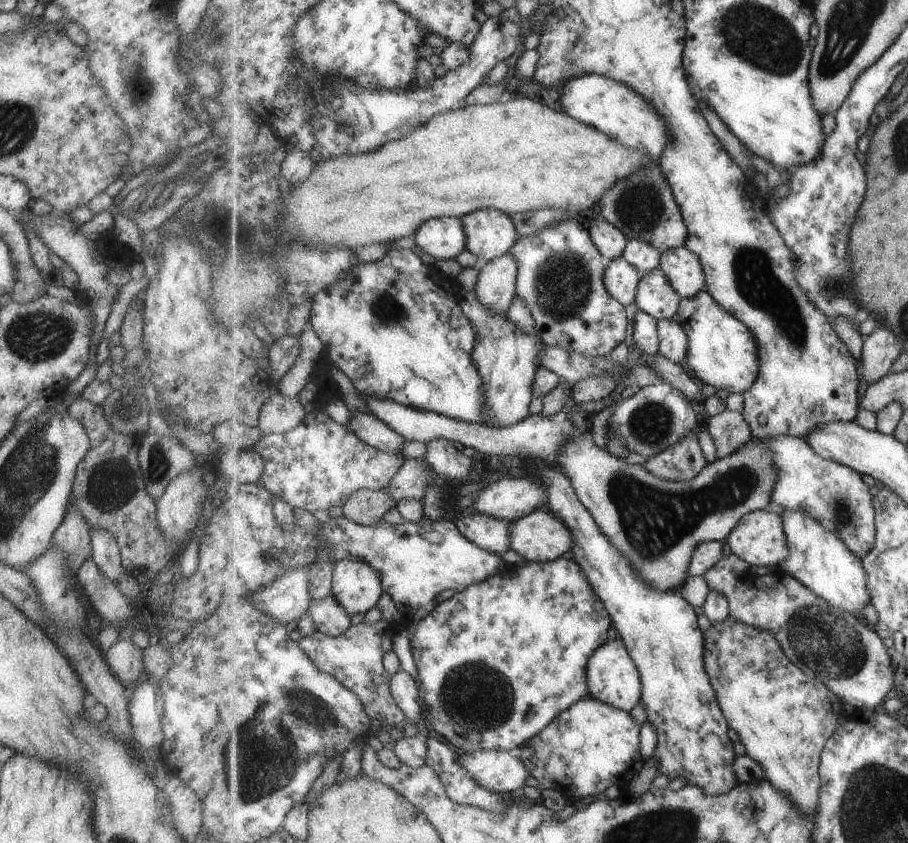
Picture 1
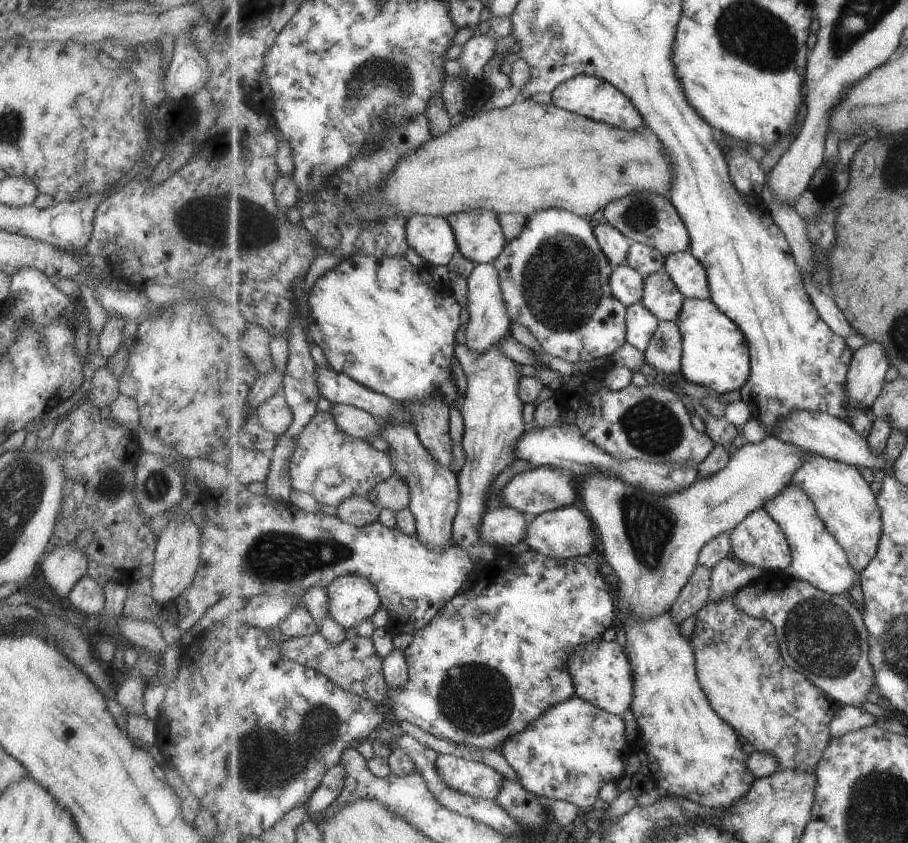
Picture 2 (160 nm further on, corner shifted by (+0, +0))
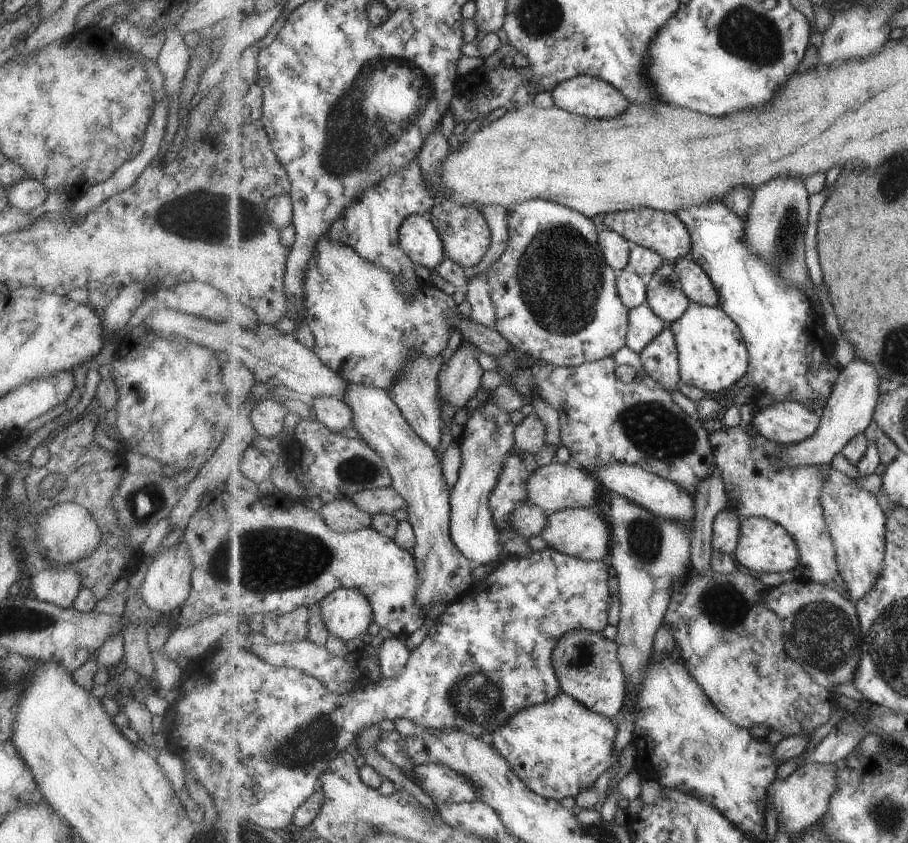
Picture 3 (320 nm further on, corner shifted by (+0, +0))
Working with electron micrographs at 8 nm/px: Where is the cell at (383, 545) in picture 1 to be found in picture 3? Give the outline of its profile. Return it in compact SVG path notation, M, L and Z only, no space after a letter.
M235 483L221 487L199 502L197 510L188 518L182 530L182 542L186 546L193 570L190 574L189 596L174 613L176 626L188 627L202 618L219 613L231 615L265 616L267 613L282 615L303 605L311 608L328 594L340 588L360 590L370 600L374 610L374 622L392 634L405 637L419 630L425 622L422 607L416 604L418 566L414 553L399 546L372 526L351 532L334 531L322 517L304 503L295 504L291 510L281 506L267 506L257 497L257 492L238 488Z

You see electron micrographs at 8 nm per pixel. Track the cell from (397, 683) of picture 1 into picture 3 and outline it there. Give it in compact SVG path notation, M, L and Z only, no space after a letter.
M391 634L388 639L384 639L379 647L379 652L378 660L380 661L383 676L385 678L401 676L411 654L407 644L405 644L404 637Z

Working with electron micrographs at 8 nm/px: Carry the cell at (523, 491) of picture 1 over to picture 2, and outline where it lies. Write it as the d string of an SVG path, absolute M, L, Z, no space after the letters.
M541 465L516 474L500 493L500 504L512 506L531 518L539 517L543 513L575 504L579 498L575 484L574 479L569 473L565 474L564 470Z

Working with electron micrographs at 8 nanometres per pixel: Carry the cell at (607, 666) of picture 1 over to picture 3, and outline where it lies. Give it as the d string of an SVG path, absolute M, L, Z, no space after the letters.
M581 629L567 633L557 643L552 656L562 690L595 712L609 718L616 717L628 696L619 653L620 646L616 641L609 640L601 631Z

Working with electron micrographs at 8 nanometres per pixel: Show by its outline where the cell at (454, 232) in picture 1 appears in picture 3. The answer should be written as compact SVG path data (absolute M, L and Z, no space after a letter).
M431 212L428 214L414 213L408 216L400 228L400 245L405 254L412 258L414 264L427 267L429 270L436 270L436 266L445 259L445 249L444 239L431 218Z

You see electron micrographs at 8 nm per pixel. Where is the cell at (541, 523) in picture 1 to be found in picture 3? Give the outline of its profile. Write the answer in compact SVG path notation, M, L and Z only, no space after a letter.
M592 508L561 509L549 514L549 524L541 535L549 547L562 553L590 561L601 561L607 554L611 554L612 548L612 528L605 522L607 519Z

